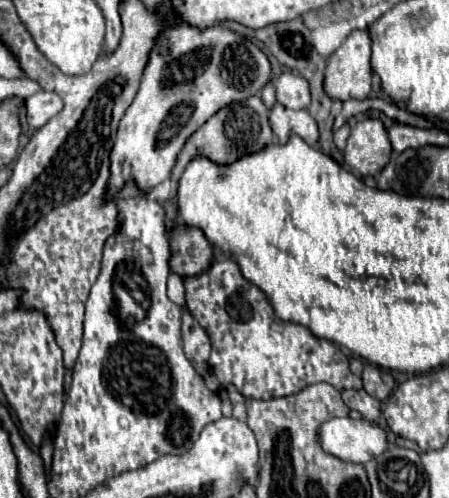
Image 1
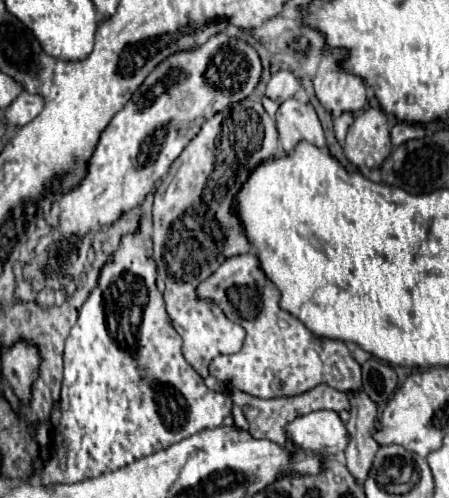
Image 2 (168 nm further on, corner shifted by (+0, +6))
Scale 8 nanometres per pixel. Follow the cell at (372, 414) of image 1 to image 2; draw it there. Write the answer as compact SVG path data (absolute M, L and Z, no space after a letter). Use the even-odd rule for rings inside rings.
M364 390L348 392L348 400L352 406L350 420L346 422L350 432L350 444L344 452L344 464L358 482L364 482L378 450L378 444L374 440L378 410Z

